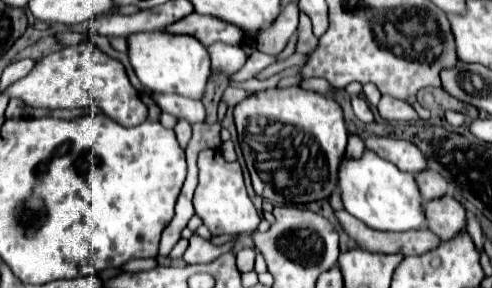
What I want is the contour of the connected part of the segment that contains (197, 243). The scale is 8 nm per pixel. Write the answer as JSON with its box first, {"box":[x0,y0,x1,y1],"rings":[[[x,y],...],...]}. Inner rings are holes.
{"box":[183,235,235,265],"rings":[[[193,235],[193,237],[189,239],[189,247],[187,247],[185,255],[183,255],[183,261],[185,261],[187,265],[191,265],[191,263],[211,263],[211,261],[215,261],[219,255],[233,251],[233,247],[235,247],[235,239],[229,241],[229,243],[225,243],[225,245],[215,247],[211,241],[205,241],[205,239]]]}

